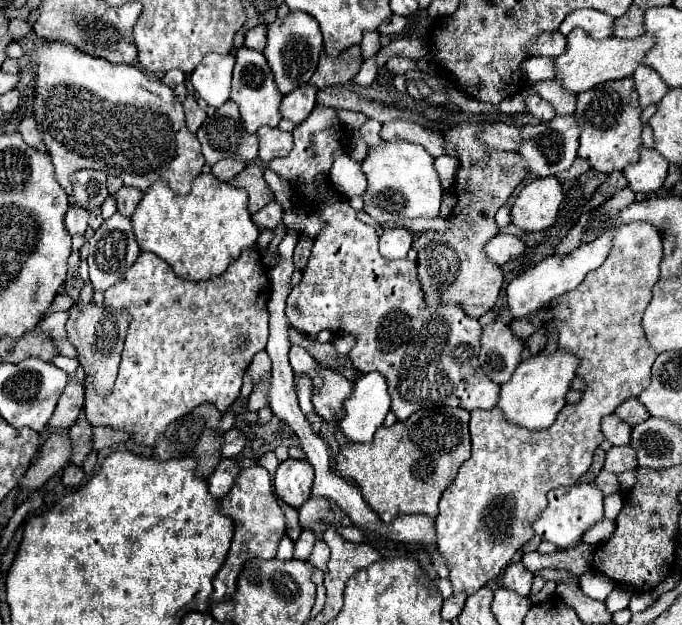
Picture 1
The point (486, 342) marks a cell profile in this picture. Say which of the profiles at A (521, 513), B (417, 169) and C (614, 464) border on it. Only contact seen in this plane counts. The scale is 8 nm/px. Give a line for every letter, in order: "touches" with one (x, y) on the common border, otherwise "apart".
A: touches (515, 334)
B: apart
C: apart

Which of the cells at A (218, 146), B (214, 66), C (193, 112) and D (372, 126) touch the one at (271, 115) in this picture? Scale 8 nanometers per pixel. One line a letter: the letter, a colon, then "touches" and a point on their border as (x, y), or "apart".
A: touches (239, 114)
B: touches (232, 75)
C: apart
D: apart

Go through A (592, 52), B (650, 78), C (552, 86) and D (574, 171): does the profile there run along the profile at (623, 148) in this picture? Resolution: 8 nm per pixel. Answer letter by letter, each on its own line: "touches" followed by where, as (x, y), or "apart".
A: touches (603, 82)
B: touches (636, 92)
C: touches (575, 104)
D: touches (585, 159)

